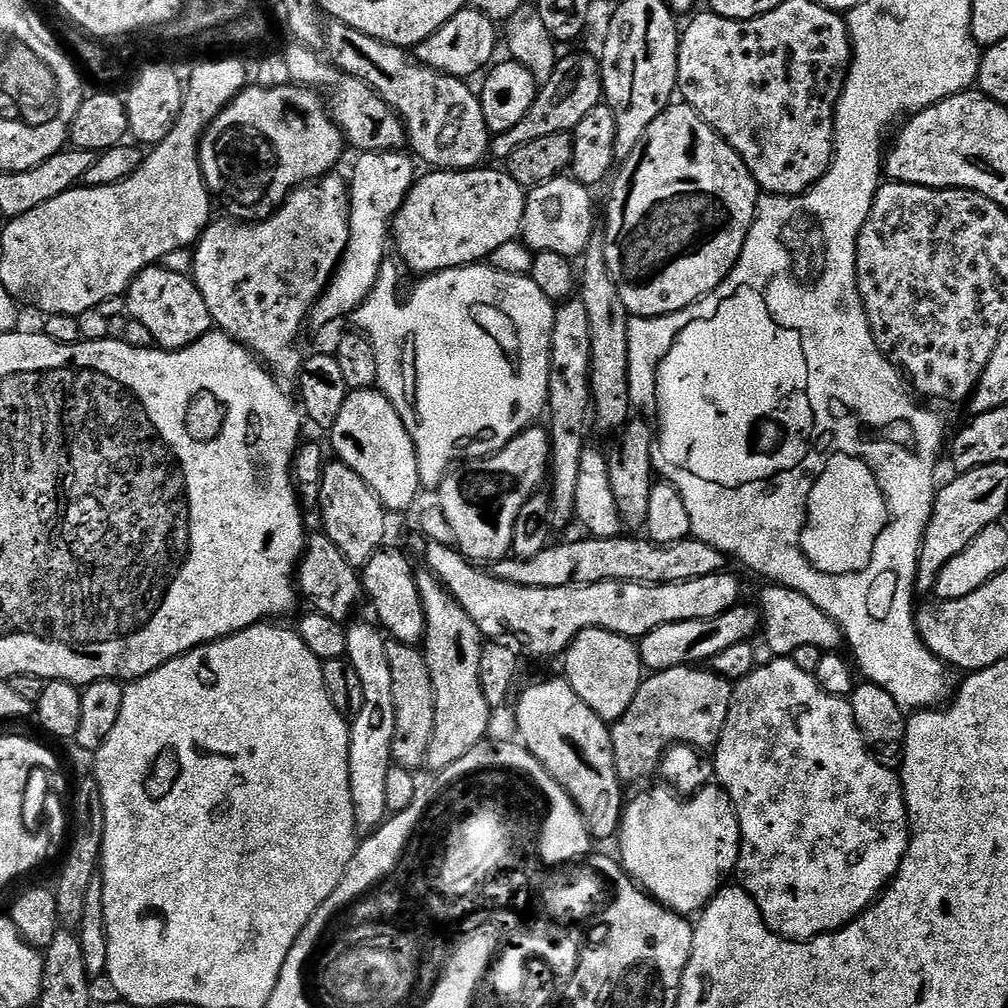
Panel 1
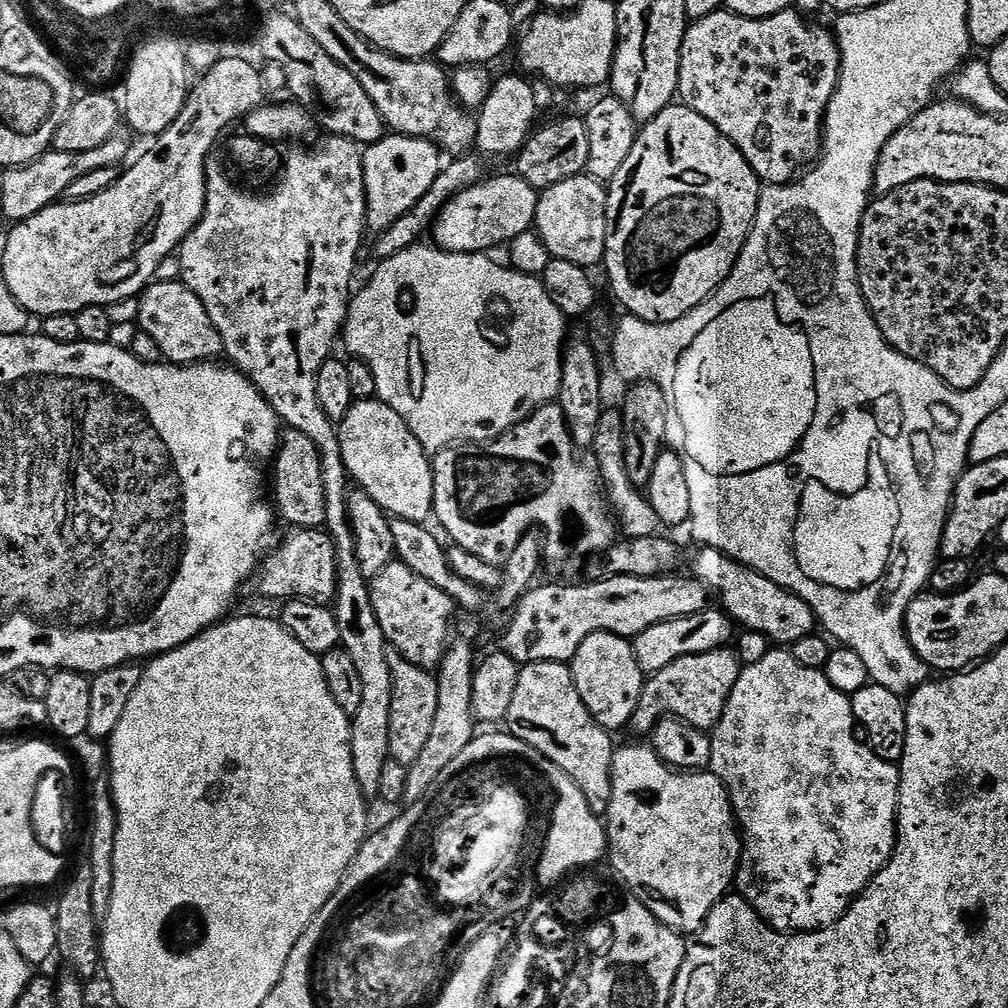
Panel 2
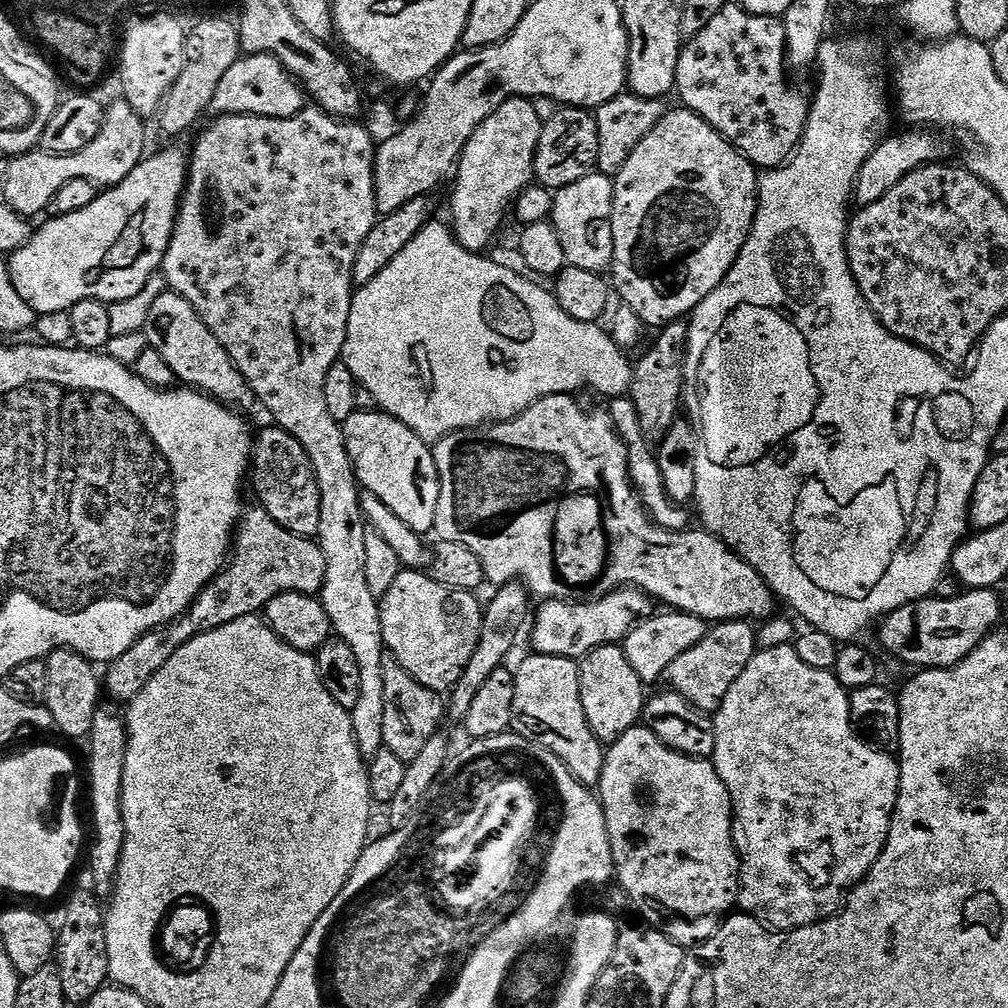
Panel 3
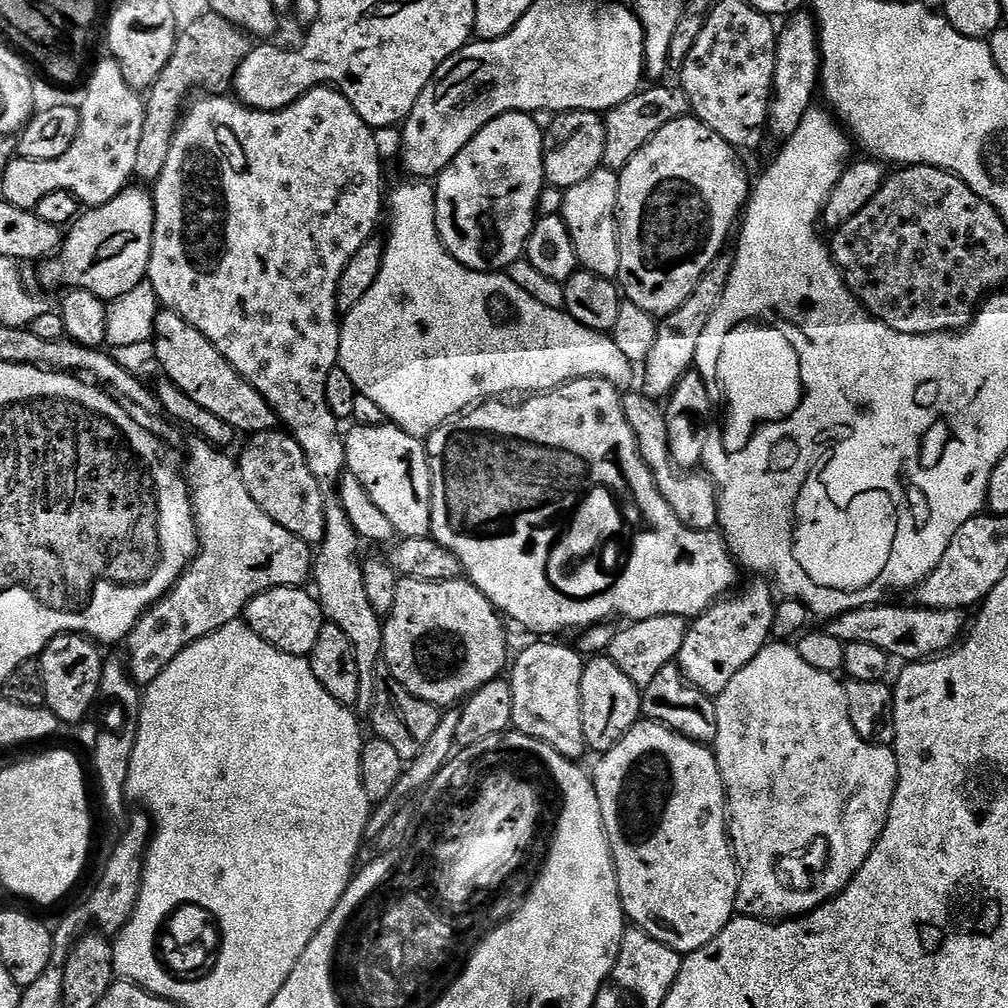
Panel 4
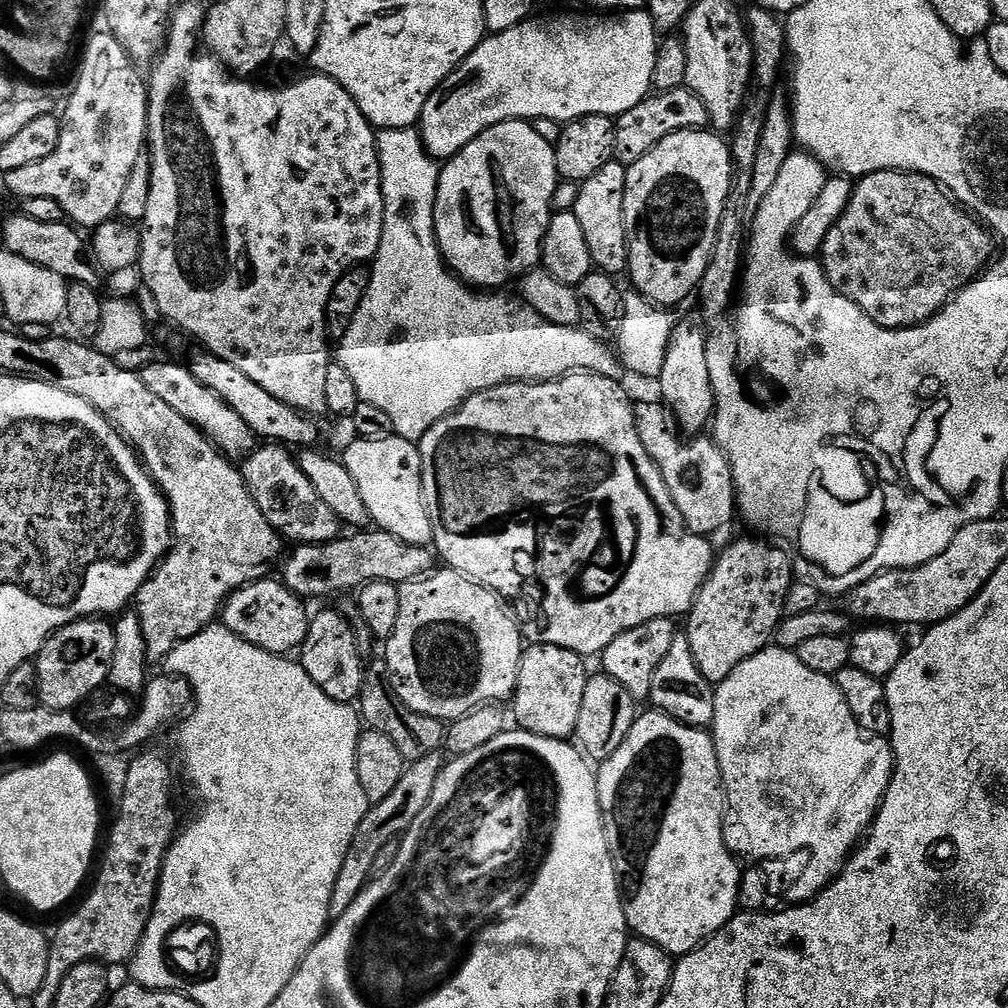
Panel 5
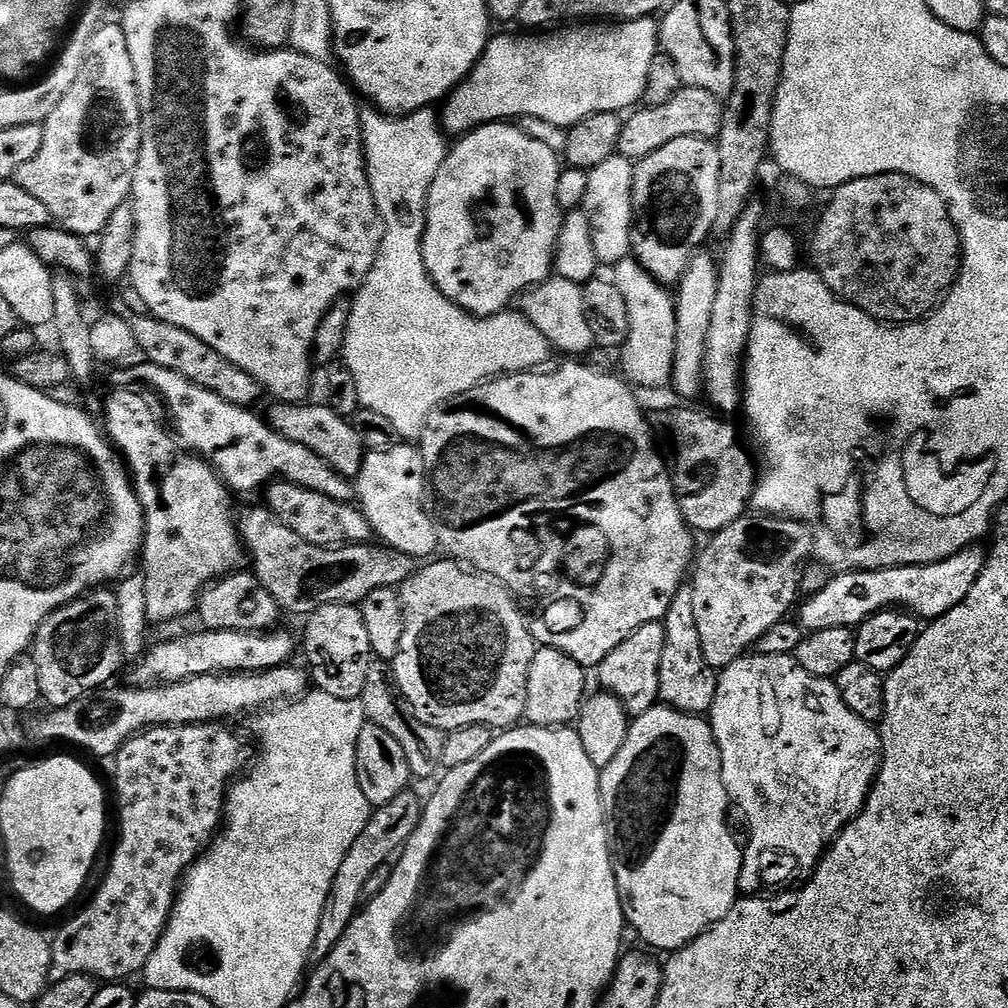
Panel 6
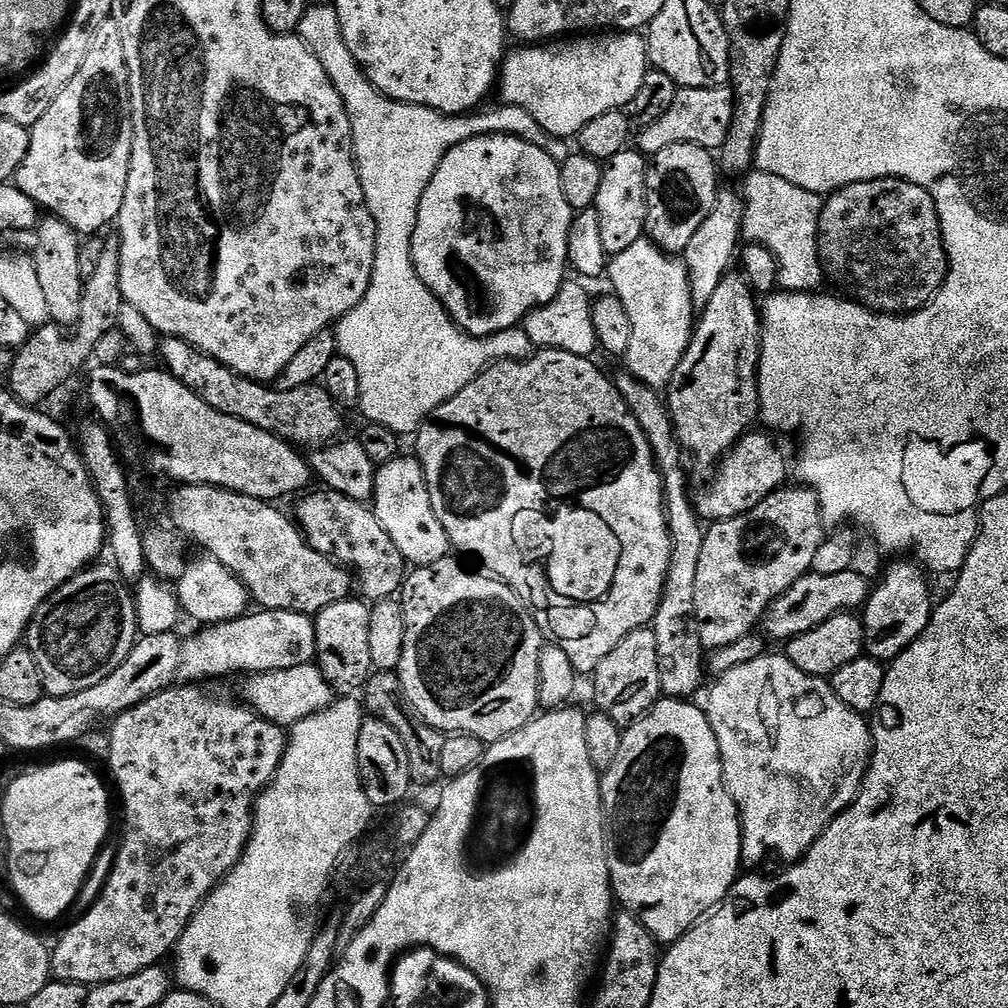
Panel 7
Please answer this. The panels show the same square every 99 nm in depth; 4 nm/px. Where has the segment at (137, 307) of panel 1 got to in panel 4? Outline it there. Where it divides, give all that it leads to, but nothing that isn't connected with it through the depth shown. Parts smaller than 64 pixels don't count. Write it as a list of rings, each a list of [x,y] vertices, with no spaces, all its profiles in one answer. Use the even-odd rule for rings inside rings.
[[[160,310],[153,322],[152,340],[156,346],[155,363],[165,377],[178,386],[198,406],[210,410],[214,418],[222,418],[222,422],[230,422],[230,426],[238,434],[251,434],[253,432],[271,432],[277,427],[278,421],[272,407],[262,398],[230,362],[210,341],[204,337],[198,329],[186,318],[182,318],[177,312]]]

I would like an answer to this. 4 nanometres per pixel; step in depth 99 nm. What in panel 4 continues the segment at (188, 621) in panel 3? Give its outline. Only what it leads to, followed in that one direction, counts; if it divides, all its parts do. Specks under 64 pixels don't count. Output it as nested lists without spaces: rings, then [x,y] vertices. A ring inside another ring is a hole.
[[[192,438],[188,444],[186,479],[192,494],[192,510],[196,514],[200,548],[176,585],[144,613],[136,629],[127,638],[128,675],[138,686],[152,684],[161,670],[170,666],[170,662],[174,662],[174,658],[186,650],[186,646],[214,634],[214,630],[222,630],[222,626],[237,623],[243,617],[246,606],[258,594],[282,586],[299,588],[307,585],[313,575],[313,545],[302,542],[302,538],[294,538],[290,530],[278,526],[278,522],[274,522],[274,518],[270,518],[270,514],[266,514],[266,510],[262,510],[262,506],[250,498],[250,490],[246,490],[246,482],[242,482],[239,463],[228,455],[227,451],[209,444],[207,440]]]

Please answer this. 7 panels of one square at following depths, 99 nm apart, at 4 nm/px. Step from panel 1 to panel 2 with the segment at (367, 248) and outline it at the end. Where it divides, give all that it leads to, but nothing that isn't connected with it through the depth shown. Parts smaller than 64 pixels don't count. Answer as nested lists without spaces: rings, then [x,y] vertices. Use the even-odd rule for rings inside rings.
[[[385,135],[376,144],[369,144],[364,153],[364,194],[366,200],[366,224],[373,233],[390,230],[402,214],[406,214],[434,186],[442,167],[441,149],[431,140],[420,136]]]

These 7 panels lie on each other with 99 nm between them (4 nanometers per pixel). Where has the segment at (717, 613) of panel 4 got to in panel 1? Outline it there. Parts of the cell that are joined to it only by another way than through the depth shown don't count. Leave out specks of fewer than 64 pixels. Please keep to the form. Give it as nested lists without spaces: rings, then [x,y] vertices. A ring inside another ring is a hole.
[[[683,664],[670,670],[651,673],[640,684],[630,710],[611,725],[614,766],[625,785],[636,784],[655,773],[667,748],[689,744],[711,749],[722,738],[726,714],[730,714],[733,681],[722,678],[708,666]]]

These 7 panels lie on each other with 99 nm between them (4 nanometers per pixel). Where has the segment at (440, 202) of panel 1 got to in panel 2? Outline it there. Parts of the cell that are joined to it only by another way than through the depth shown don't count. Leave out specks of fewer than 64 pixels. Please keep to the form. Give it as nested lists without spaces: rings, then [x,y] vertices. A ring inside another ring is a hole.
[[[489,175],[444,204],[434,221],[435,247],[446,252],[491,253],[491,248],[506,246],[518,234],[533,231],[539,201],[540,192],[521,176]]]

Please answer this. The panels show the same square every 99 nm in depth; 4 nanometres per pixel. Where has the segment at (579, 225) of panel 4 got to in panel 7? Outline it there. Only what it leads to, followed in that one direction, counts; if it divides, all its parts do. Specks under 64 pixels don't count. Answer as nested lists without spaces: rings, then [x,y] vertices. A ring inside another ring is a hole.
[[[629,150],[622,154],[614,154],[612,160],[607,161],[602,178],[602,190],[598,190],[598,198],[594,205],[598,214],[598,223],[602,226],[602,243],[606,246],[609,257],[622,254],[634,242],[645,239],[648,226],[648,172],[649,157],[639,150]]]

